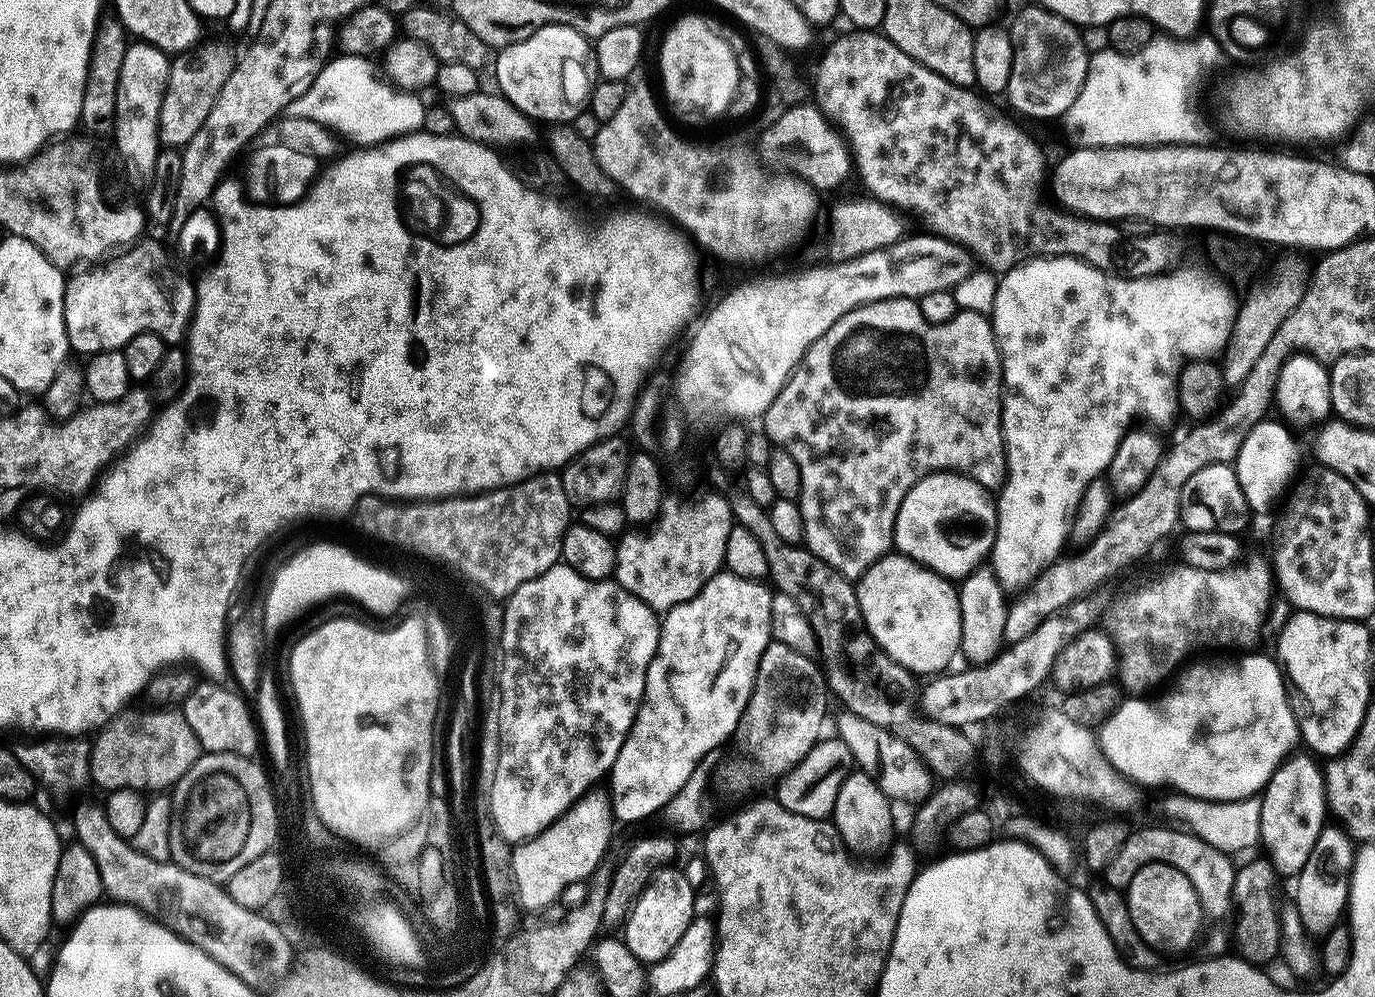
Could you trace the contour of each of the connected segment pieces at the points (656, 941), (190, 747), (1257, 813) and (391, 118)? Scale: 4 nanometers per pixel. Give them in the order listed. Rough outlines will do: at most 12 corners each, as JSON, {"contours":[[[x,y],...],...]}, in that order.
{"contours":[[[676,866],[652,873],[622,925],[648,966],[678,946],[694,890]],[[179,707],[113,716],[106,790],[160,794],[202,749]],[[1170,792],[1162,812],[1219,852],[1260,840],[1260,797]],[[366,56],[329,59],[287,115],[375,146],[421,131],[425,101]]]}

